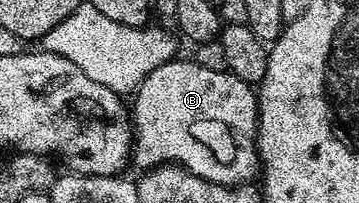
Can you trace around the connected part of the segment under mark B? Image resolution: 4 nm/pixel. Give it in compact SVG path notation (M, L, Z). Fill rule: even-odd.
M175 60L160 64L133 91L132 162L145 172L155 166L173 164L221 186L244 186L253 183L260 174L258 161L258 96L251 83L240 80L229 70L212 72L200 68L193 60Z

